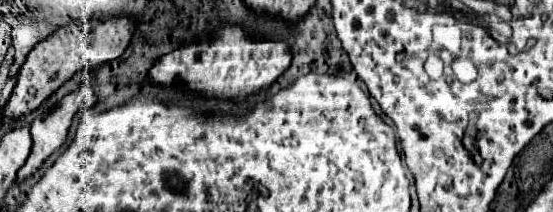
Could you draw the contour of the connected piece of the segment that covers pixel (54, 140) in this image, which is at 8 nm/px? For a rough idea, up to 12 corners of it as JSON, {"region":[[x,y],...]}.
{"region":[[92,87],[64,95],[32,121],[32,151],[18,181],[64,143],[72,117],[94,103]]}

